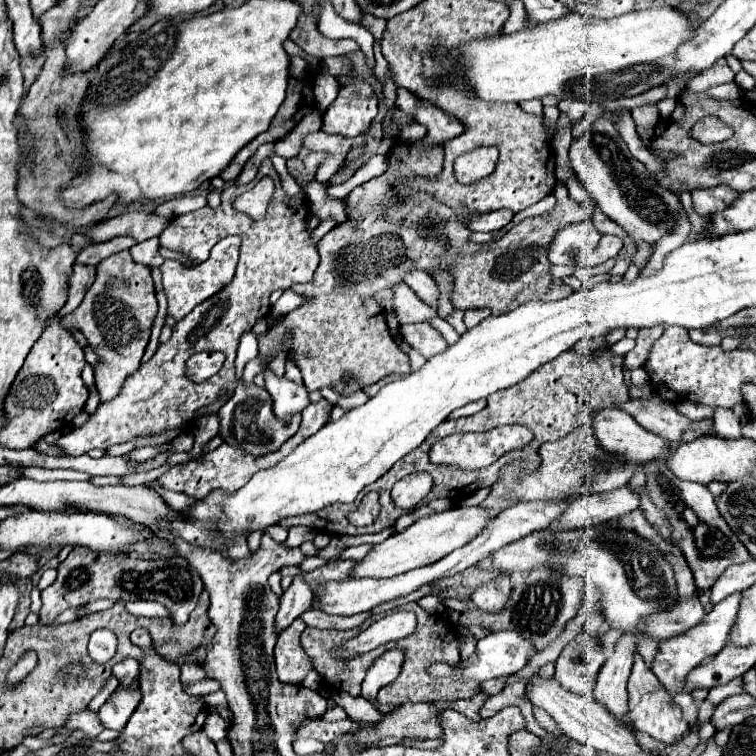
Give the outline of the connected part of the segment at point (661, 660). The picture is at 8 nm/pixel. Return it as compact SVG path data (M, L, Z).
M740 593L726 597L724 601L714 605L714 609L710 613L706 613L702 623L690 627L688 631L684 631L680 635L674 635L670 639L662 639L658 643L658 653L656 653L650 669L664 683L666 689L676 692L672 699L680 708L688 707L689 704L697 704L692 693L686 689L684 677L690 669L694 669L694 665L700 665L704 659L714 657L726 645L726 633L730 633L730 625L734 625L734 613L738 613L738 601L740 601Z

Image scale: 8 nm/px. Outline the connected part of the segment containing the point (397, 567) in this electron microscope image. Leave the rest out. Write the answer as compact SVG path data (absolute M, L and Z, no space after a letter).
M456 507L442 513L434 513L430 517L422 517L416 523L412 523L408 529L394 533L386 541L374 545L368 551L368 555L354 565L350 575L356 579L364 579L364 577L384 579L384 577L408 573L424 565L432 565L442 557L446 557L448 553L452 553L454 549L470 543L480 533L480 529L484 529L486 523L490 523L490 517L480 507Z

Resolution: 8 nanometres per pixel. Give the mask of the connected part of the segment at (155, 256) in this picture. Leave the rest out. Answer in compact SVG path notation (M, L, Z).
M154 237L154 239L148 239L148 241L142 241L142 243L136 243L130 253L134 257L136 263L142 263L142 265L148 265L148 267L160 267L160 263L164 261L158 253L160 249L160 241Z

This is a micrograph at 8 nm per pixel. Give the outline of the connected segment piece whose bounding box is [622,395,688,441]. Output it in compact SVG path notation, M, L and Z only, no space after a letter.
M658 395L650 401L626 401L622 409L630 413L638 425L666 441L680 441L688 425L688 417L676 413L676 409Z

